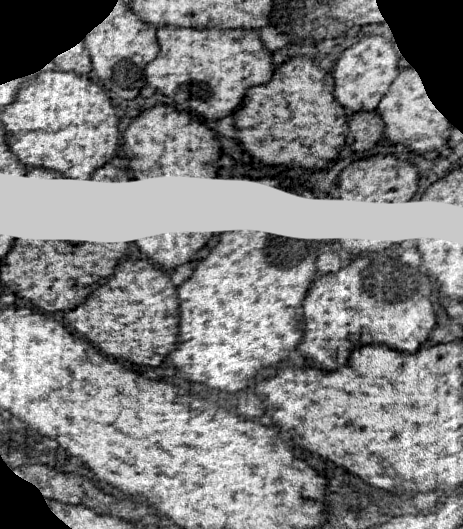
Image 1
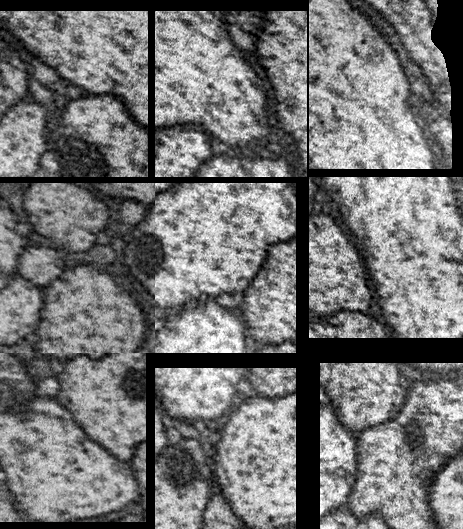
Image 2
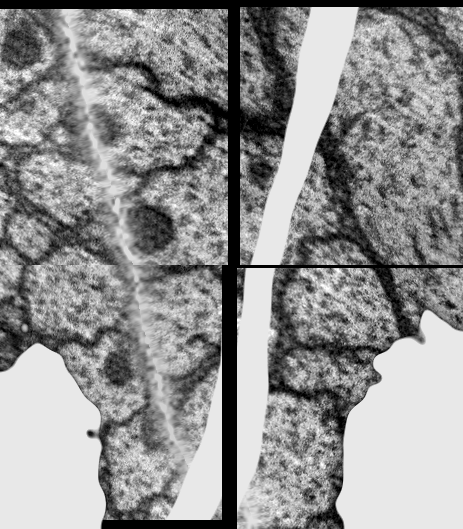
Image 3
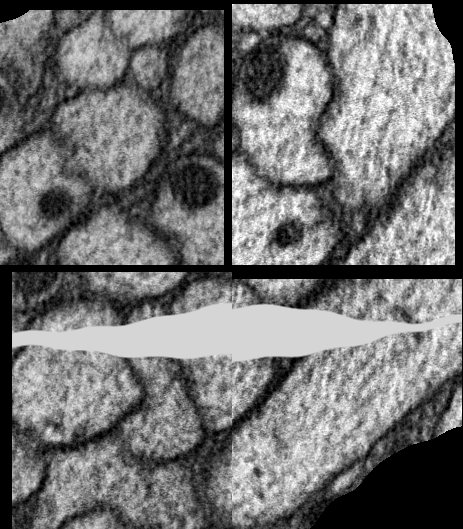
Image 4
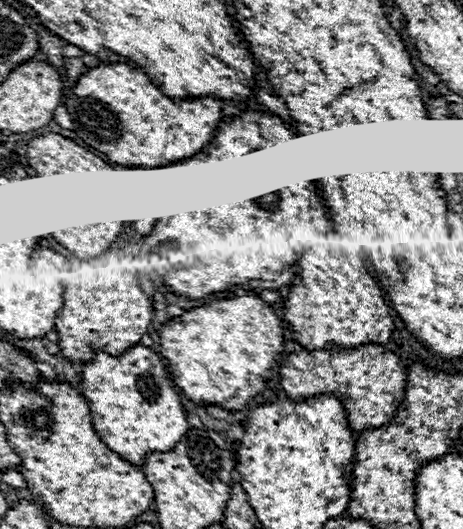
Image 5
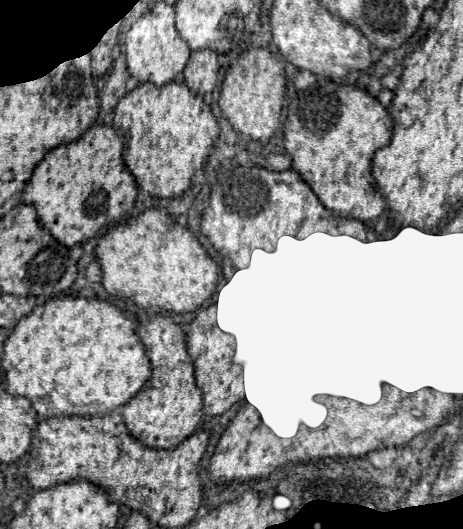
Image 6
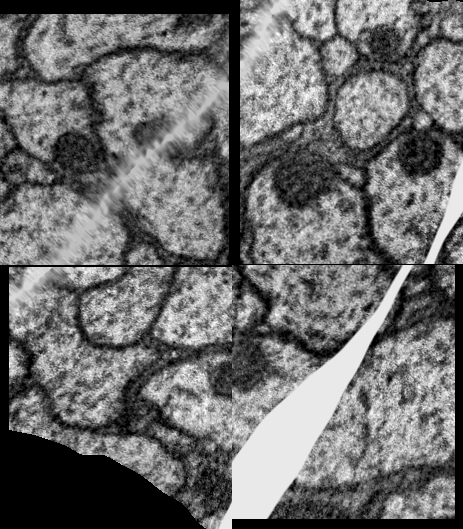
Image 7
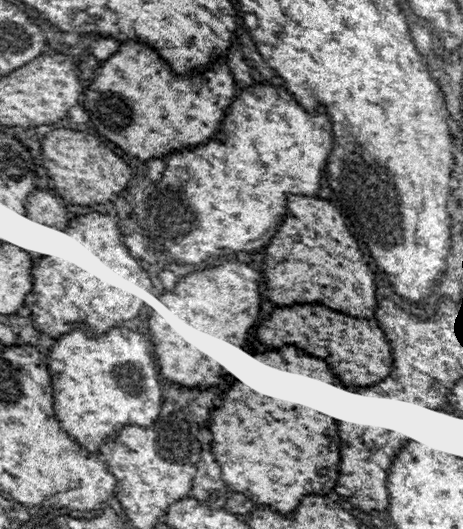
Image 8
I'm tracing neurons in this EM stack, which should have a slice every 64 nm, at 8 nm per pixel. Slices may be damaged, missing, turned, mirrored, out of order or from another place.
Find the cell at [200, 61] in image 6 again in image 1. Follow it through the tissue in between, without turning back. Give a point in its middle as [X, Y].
[365, 130]

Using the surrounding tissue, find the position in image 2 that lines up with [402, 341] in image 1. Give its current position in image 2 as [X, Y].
[109, 113]

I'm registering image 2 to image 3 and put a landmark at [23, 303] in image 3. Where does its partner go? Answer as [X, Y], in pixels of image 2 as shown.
[33, 335]

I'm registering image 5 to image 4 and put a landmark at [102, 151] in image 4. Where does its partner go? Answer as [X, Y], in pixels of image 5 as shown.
[115, 328]

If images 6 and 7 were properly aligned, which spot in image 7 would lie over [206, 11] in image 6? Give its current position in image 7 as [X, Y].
[364, 12]

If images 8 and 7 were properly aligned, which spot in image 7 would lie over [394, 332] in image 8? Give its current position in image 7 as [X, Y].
[133, 352]

